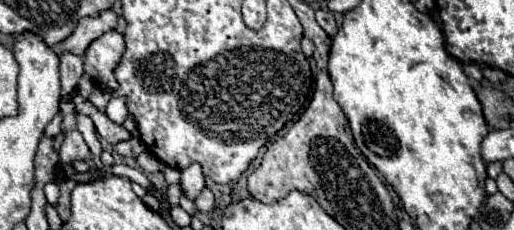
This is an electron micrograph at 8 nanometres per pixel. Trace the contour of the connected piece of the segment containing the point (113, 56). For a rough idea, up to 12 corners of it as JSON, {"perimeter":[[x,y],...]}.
{"perimeter":[[119,32],[97,38],[85,54],[85,72],[117,88],[115,68],[125,52]]}

